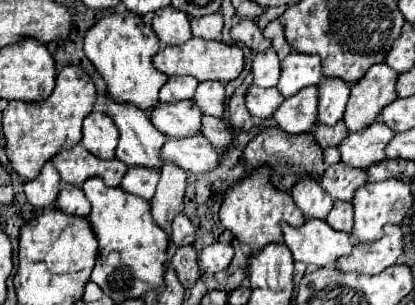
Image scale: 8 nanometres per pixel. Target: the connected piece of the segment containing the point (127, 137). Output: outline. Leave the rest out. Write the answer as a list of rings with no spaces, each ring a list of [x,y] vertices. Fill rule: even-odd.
[[[106,94],[106,104],[110,106],[110,116],[120,132],[120,144],[116,148],[116,158],[126,166],[142,166],[160,170],[160,150],[166,142],[166,136],[160,134],[146,112],[138,110],[132,104],[116,104]]]

